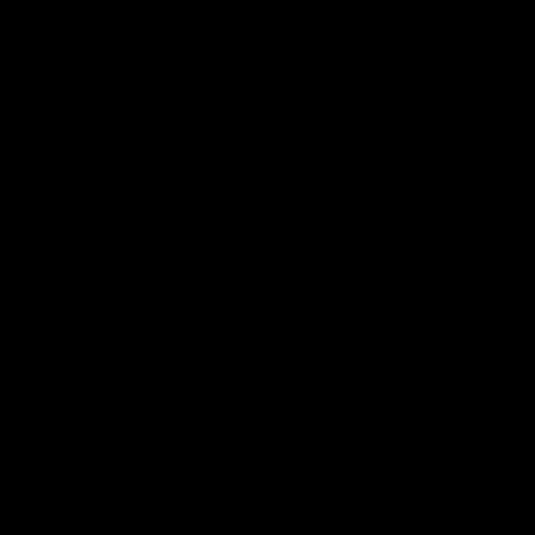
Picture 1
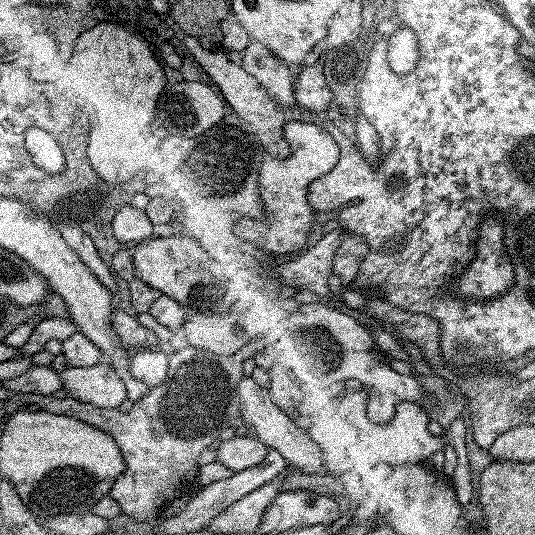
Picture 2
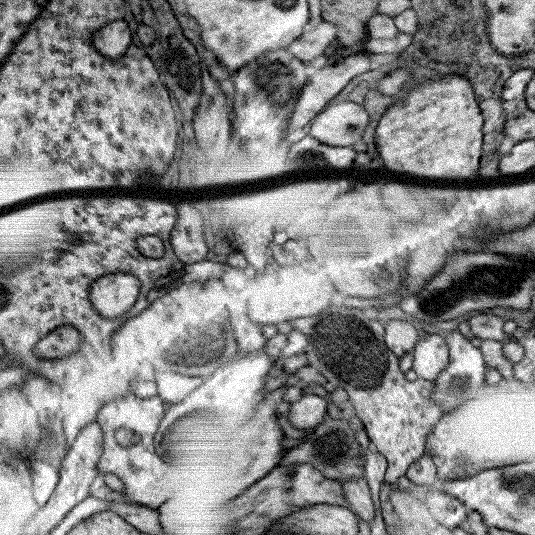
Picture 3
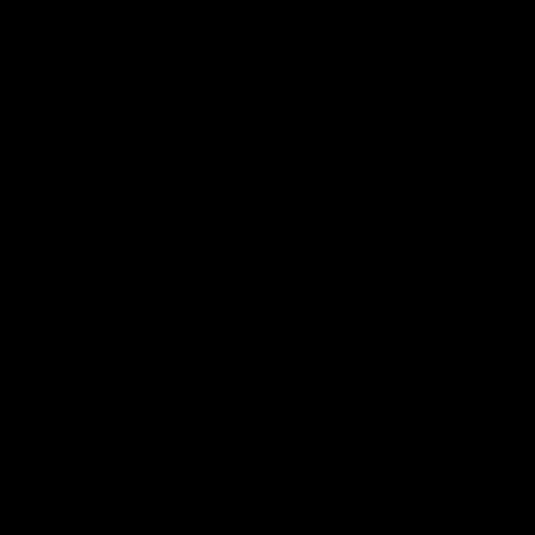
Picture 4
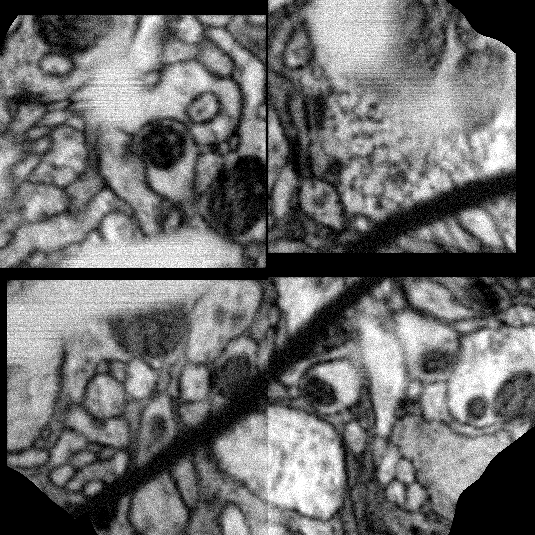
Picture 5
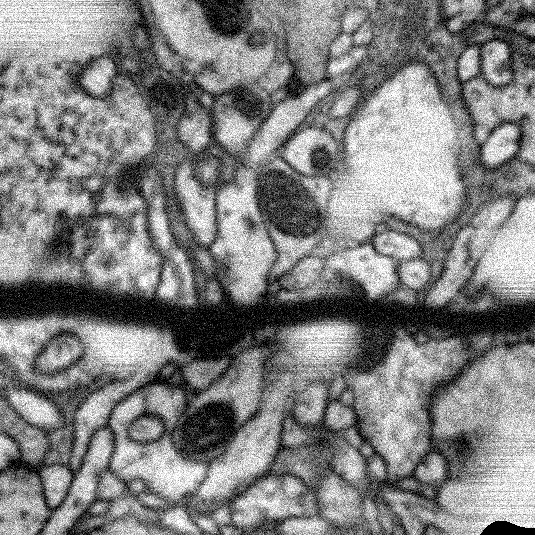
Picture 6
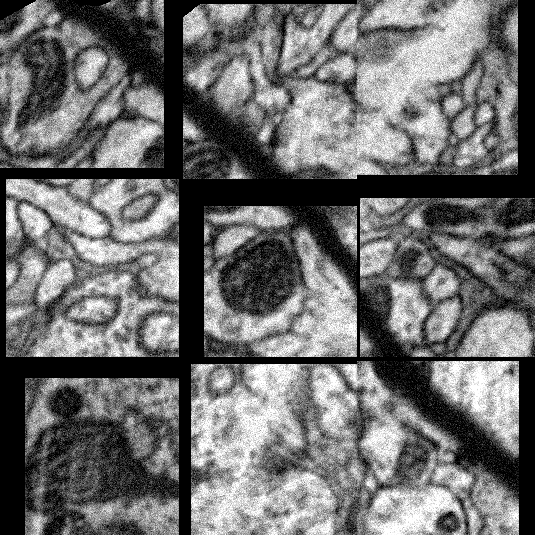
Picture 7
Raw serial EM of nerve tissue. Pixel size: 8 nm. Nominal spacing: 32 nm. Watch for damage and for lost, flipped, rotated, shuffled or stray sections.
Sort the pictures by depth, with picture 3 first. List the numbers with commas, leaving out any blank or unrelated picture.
3, 7, 6, 5, 2

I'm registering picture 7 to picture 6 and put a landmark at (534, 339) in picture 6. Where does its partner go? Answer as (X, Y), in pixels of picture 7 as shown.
(464, 76)

